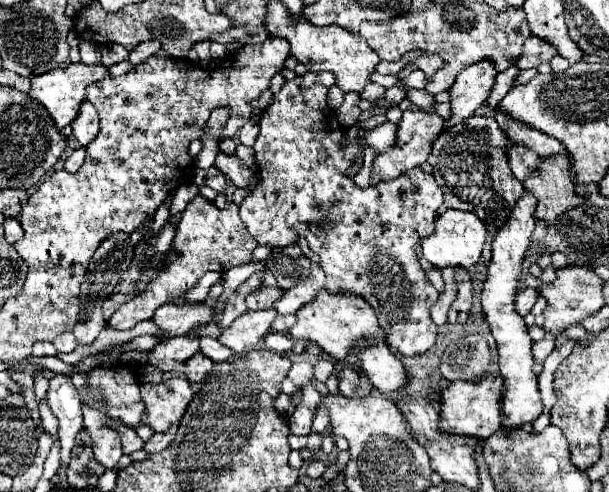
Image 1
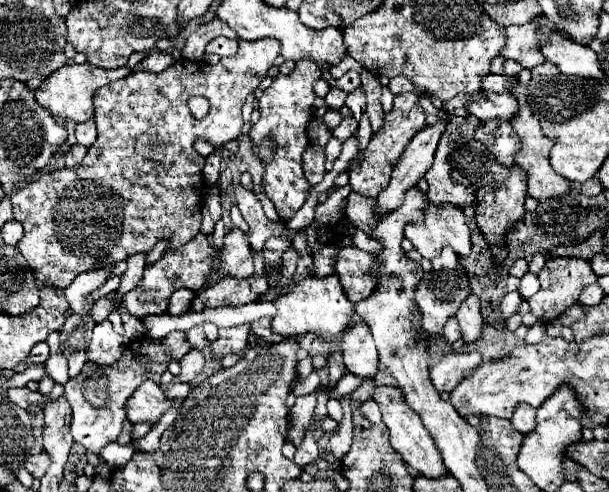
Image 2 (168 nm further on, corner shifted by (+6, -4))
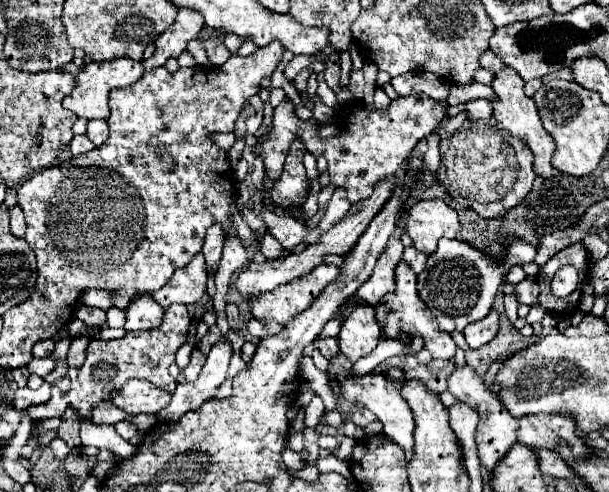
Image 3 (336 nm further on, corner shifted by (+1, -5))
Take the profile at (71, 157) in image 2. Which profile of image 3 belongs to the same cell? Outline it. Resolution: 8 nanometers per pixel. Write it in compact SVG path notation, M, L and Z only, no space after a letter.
M75 136L75 138L71 140L69 148L71 148L71 152L77 156L77 154L83 154L83 152L89 152L89 150L93 148L93 144L91 144L91 140L89 140L87 136Z

